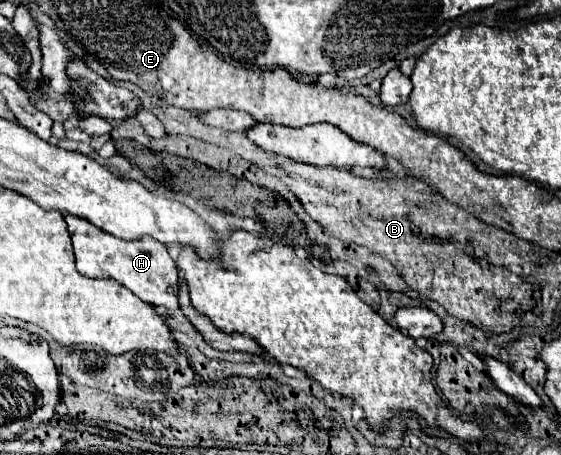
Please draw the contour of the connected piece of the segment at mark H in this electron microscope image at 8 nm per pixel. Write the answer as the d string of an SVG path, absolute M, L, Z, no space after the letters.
M67 216L65 218L69 226L69 234L73 240L77 270L87 278L111 278L129 288L135 296L141 300L163 306L169 310L177 310L177 280L179 270L171 256L167 254L165 244L157 242L155 238L141 238L141 240L121 240L105 230L99 230L97 226L91 226L91 222L83 222L83 218Z

